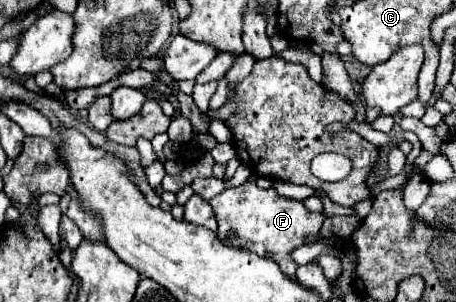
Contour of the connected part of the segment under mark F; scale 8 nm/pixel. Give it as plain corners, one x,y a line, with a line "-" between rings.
251,175
249,181
245,181
243,185
229,187
223,193
219,193
213,201
209,201
219,225
217,237
221,239
221,243
229,247
237,247
273,259
285,275
295,279
297,265
291,259
291,251
295,247
301,247
307,237
317,237
325,217
321,213
305,209
301,201
281,197
273,187
271,189
257,187
255,181
257,177

